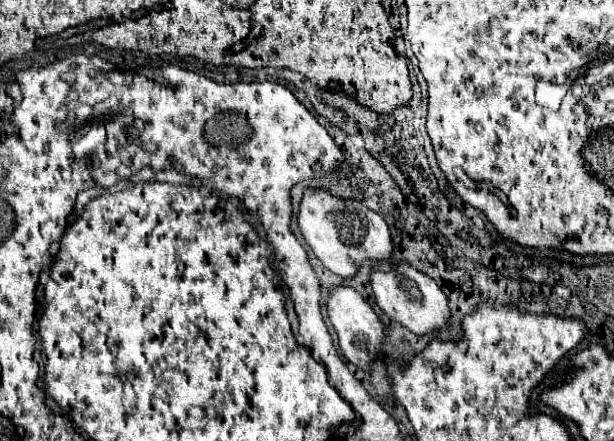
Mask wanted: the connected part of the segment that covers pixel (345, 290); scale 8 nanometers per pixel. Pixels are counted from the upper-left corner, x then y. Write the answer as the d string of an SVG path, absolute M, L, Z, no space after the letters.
M334 285L330 287L330 297L326 301L326 309L328 309L328 317L332 321L332 327L338 335L338 343L340 343L340 351L342 355L354 363L356 367L362 367L366 373L370 371L370 359L378 355L378 347L384 339L384 325L380 323L378 315L374 313L374 309L362 299L362 295L348 287L348 285Z

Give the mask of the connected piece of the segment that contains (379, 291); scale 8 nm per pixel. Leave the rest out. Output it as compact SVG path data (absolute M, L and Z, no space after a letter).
M394 263L392 271L372 271L370 287L374 293L376 305L392 321L398 321L400 325L408 327L412 333L422 335L422 333L440 329L446 325L446 319L450 317L446 293L436 285L434 279L430 279L426 273L410 267L408 263Z

